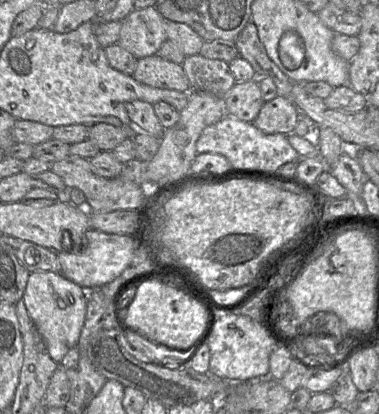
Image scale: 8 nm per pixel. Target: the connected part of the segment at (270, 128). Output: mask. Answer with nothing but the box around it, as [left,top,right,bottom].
[252,95,299,134]

